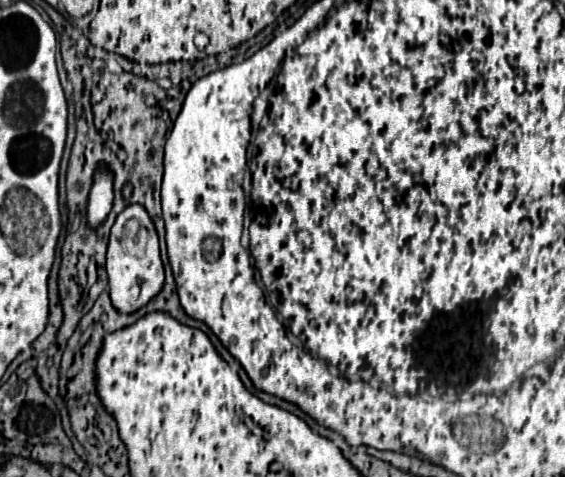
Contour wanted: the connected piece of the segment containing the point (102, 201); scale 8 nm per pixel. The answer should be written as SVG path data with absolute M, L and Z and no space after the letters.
M104 167L96 171L90 201L88 201L88 223L90 227L98 227L112 209L112 173Z

